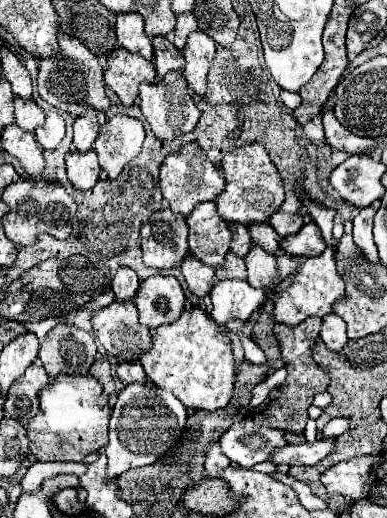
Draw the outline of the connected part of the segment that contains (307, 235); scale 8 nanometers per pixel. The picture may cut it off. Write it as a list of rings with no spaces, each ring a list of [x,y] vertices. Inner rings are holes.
[[[307,222],[297,234],[281,240],[281,248],[293,256],[319,256],[327,244],[313,222]]]

